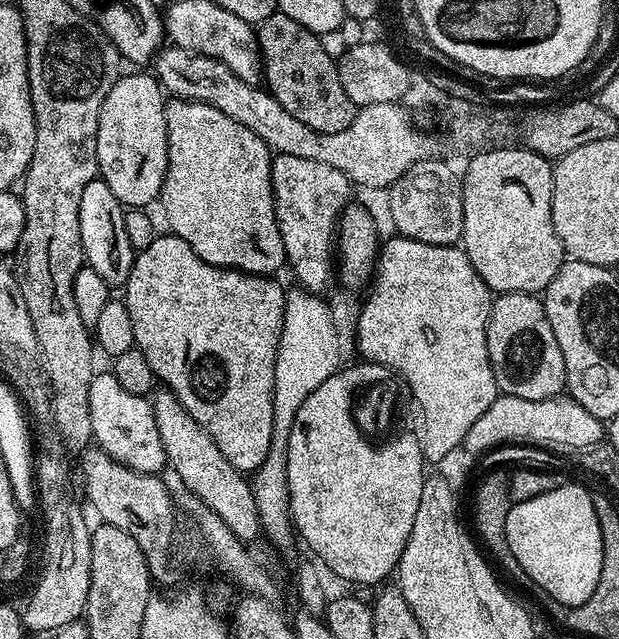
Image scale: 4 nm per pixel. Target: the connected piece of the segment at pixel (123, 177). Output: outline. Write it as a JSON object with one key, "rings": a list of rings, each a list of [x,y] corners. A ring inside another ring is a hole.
{"rings":[[[121,73],[114,88],[106,92],[106,100],[102,100],[102,112],[98,116],[98,174],[110,192],[114,192],[116,199],[128,208],[148,208],[151,202],[153,205],[159,199],[168,167],[168,133],[164,111],[166,94],[159,81],[151,73],[148,74]]]}

